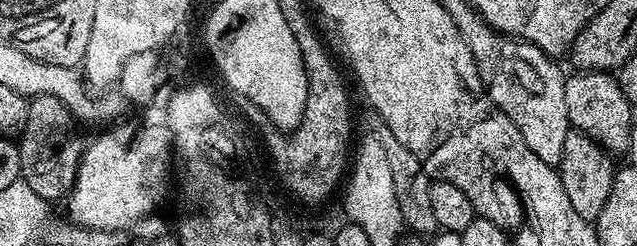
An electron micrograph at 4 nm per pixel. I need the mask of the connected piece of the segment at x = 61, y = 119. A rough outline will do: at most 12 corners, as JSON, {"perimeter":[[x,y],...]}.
{"perimeter":[[35,96],[17,141],[21,179],[61,201],[84,144],[60,98]]}

